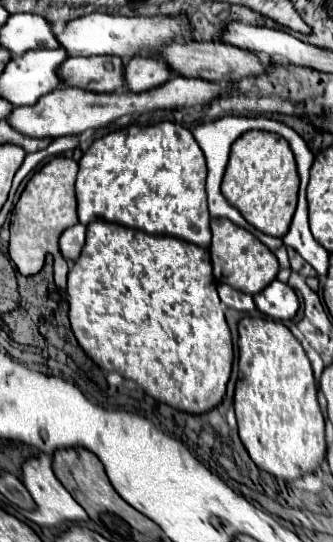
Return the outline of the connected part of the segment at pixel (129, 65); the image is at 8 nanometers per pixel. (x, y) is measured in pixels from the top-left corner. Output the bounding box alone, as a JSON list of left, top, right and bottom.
[124,56,172,92]

